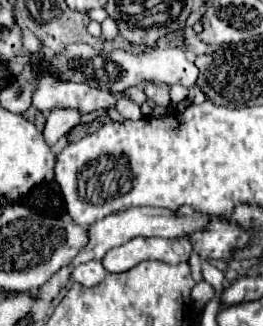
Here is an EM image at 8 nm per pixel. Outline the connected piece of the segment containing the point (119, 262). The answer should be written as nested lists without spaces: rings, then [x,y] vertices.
[[[135,237],[129,243],[107,251],[103,257],[103,267],[109,273],[123,273],[141,261],[159,259],[165,263],[181,263],[189,259],[191,243],[187,239],[161,239],[161,237]]]

